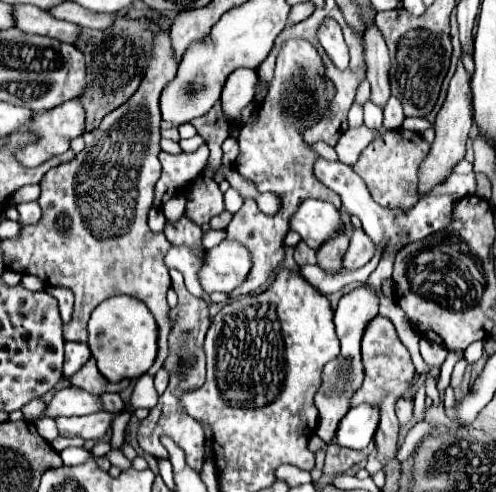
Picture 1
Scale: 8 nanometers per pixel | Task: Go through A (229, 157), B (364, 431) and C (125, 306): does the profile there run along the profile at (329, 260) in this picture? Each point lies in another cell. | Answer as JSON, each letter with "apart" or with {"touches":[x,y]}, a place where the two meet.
{"A":"apart","B":"apart","C":"apart"}

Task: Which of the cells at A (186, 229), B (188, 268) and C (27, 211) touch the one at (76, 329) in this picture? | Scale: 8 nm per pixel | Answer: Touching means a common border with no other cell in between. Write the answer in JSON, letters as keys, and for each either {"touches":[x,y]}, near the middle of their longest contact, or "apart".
{"A":{"touches":[167,239]},"B":{"touches":[164,257]},"C":{"touches":[39,219]}}

